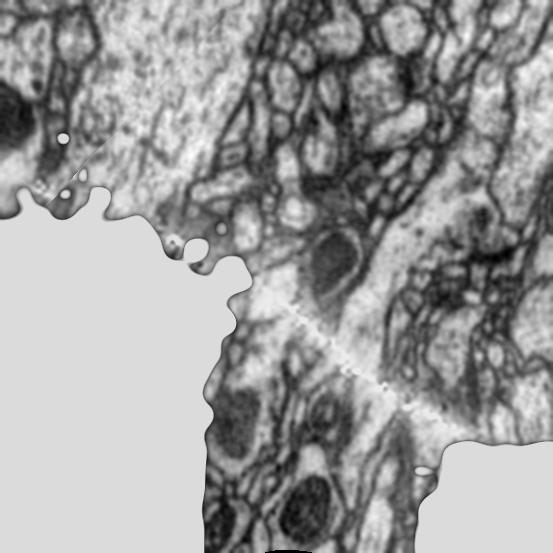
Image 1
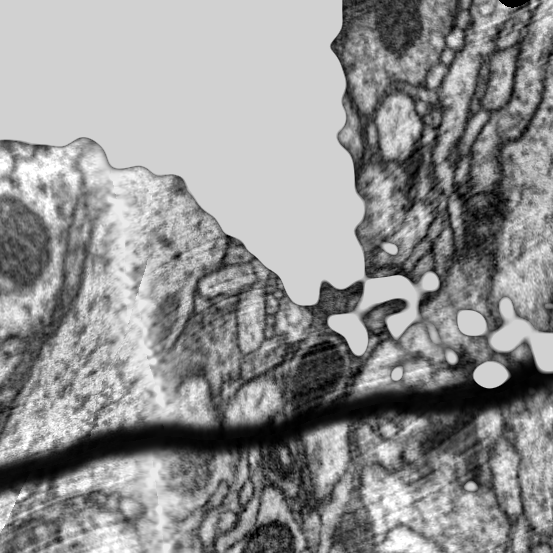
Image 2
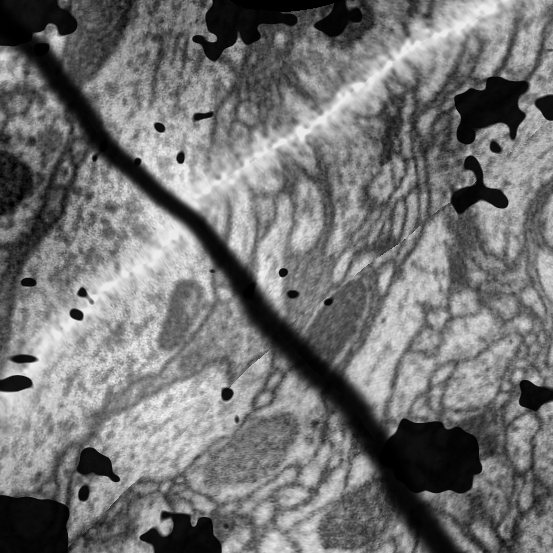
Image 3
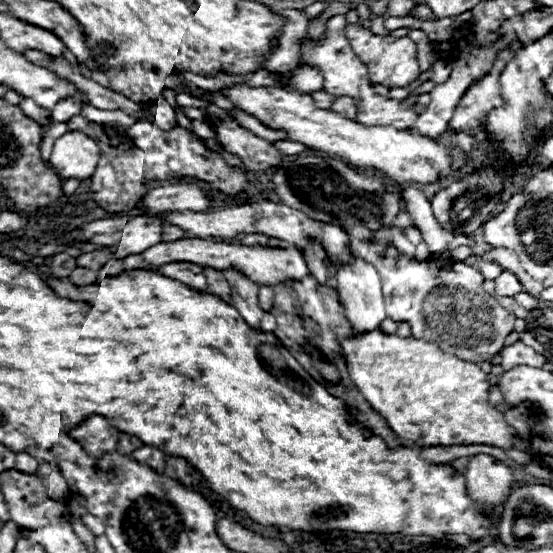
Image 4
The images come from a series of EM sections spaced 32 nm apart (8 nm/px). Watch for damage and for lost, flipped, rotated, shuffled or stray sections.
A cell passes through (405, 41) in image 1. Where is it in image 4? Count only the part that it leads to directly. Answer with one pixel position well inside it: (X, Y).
(74, 155)

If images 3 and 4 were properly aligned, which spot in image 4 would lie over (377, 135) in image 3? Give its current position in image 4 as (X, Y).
(114, 149)

